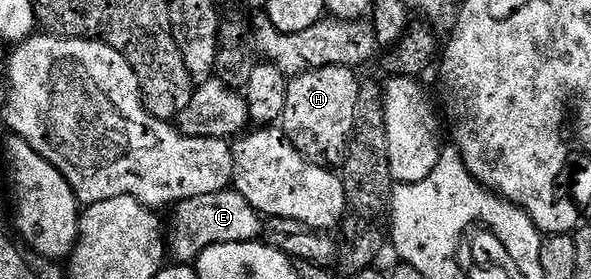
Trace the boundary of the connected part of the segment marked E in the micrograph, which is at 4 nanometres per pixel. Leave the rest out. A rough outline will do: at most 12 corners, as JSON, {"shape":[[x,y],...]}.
{"shape":[[233,188],[181,201],[168,249],[190,263],[259,236],[260,214]]}

